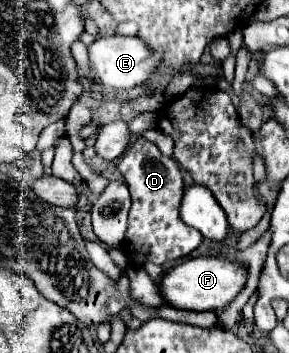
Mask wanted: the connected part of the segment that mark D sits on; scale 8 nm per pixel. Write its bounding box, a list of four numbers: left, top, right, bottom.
[115,136,203,264]

